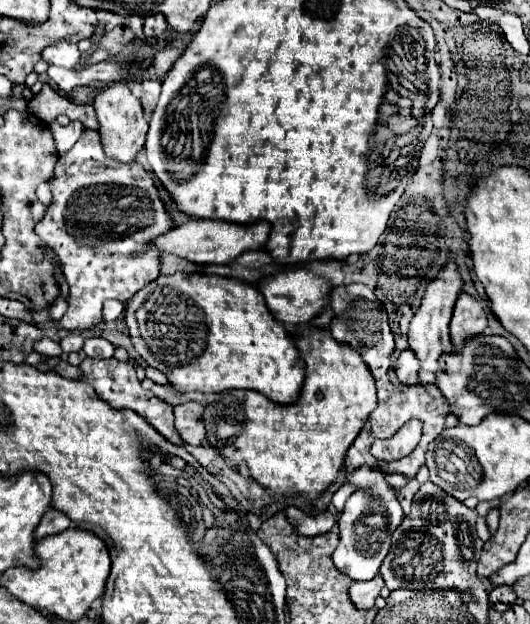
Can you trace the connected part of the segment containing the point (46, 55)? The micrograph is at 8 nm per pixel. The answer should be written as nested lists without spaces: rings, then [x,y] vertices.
[[[55,42],[51,46],[47,46],[43,50],[43,60],[47,64],[53,64],[53,66],[61,66],[61,68],[75,68],[79,64],[79,58],[81,58],[81,52],[77,48],[77,44],[71,44],[71,42]]]

